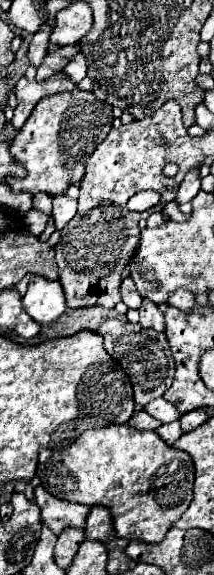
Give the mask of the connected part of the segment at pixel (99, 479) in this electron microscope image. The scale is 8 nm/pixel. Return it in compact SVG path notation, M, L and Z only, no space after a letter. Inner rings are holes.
M108 425L102 429L84 431L80 439L64 451L42 449L36 475L40 477L42 487L58 499L108 507L112 517L116 517L112 523L118 537L128 541L138 539L144 543L158 543L190 505L194 465L188 453L166 445L156 431L138 431L130 425Z

